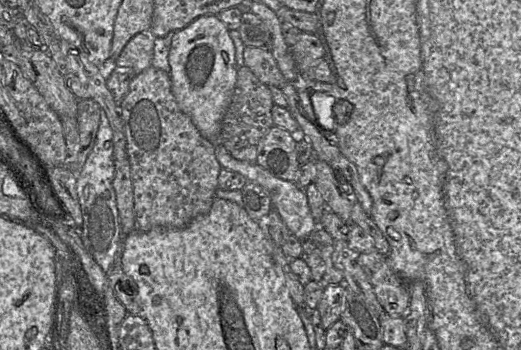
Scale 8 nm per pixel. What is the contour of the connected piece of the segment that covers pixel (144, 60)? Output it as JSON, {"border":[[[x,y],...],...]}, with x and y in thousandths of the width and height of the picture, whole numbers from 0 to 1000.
{"border":[[[288,91],[261,97],[240,129],[219,177],[225,194],[248,191],[269,209],[292,186],[296,106]]]}

